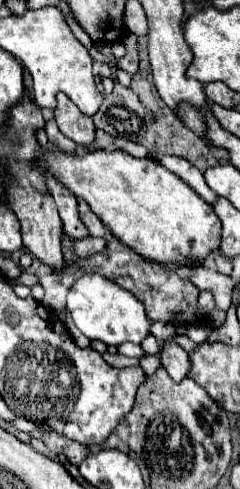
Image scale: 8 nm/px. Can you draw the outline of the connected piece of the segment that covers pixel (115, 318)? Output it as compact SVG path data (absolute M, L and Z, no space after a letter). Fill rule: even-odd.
M85 274L71 286L67 296L67 310L71 312L75 326L87 338L101 340L107 346L119 346L123 342L141 344L151 334L151 320L147 318L143 304L127 290L97 274Z

